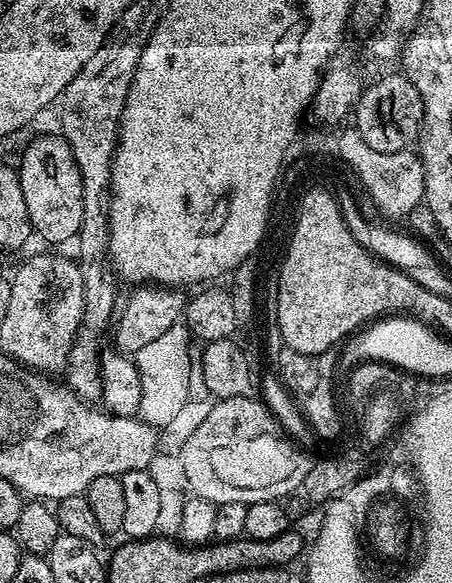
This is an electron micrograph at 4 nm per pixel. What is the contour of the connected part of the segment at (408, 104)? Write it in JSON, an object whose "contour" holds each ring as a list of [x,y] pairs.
{"contour":[[[396,71],[365,89],[358,94],[353,106],[353,128],[361,135],[361,139],[365,139],[373,151],[401,153],[410,150],[418,142],[423,124],[423,104],[417,87],[413,87],[413,83],[402,72]]]}

